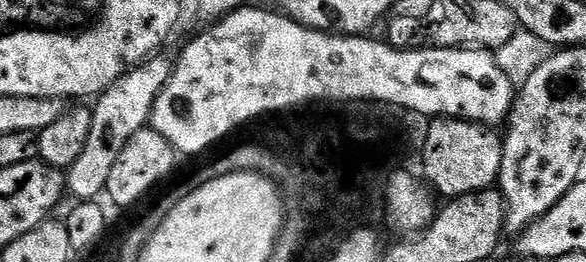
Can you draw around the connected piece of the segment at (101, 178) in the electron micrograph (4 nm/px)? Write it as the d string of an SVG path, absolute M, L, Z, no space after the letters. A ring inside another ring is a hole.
M152 57L146 63L126 71L116 83L94 100L95 107L91 111L93 129L89 129L89 141L81 157L66 172L67 191L76 195L79 201L95 201L107 190L109 173L113 173L113 165L117 165L117 157L129 145L129 141L138 131L150 124L151 110L157 97L165 89L171 79L172 60L164 57Z

